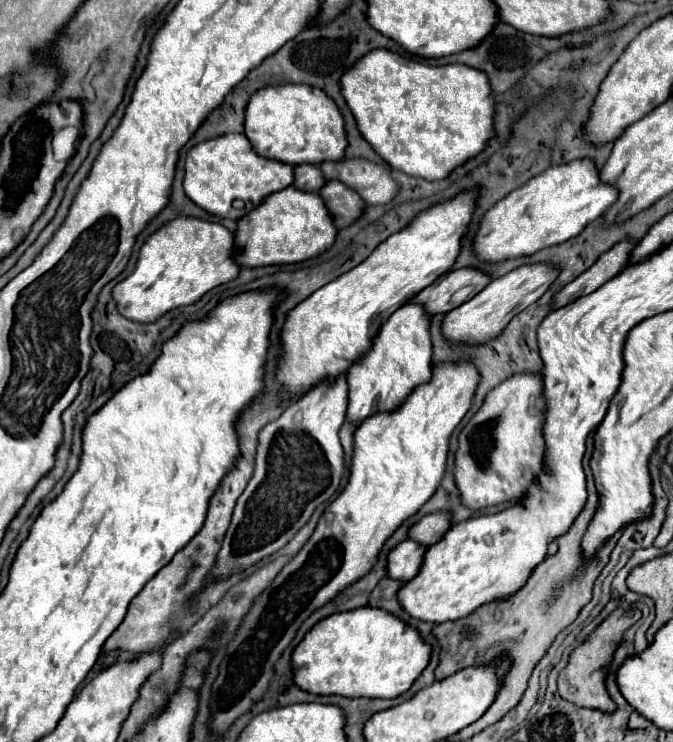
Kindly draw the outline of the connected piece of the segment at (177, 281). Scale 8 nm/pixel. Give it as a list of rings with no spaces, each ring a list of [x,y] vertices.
[[[177,216],[177,218],[169,220],[165,226],[161,226],[159,230],[155,230],[145,240],[145,244],[139,250],[135,270],[113,288],[113,300],[117,302],[117,310],[121,314],[125,314],[129,320],[153,322],[173,308],[193,304],[207,290],[233,280],[237,276],[237,272],[239,272],[239,266],[233,260],[233,234],[225,226],[221,226],[217,222],[207,222],[201,218]]]

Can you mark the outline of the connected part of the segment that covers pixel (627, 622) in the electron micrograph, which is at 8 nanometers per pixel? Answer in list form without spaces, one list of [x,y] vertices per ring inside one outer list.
[[[615,608],[589,636],[587,640],[575,648],[569,656],[567,666],[559,672],[557,678],[557,686],[559,686],[559,694],[583,708],[597,708],[603,712],[613,712],[615,710],[615,702],[609,698],[607,690],[605,690],[605,666],[609,666],[609,660],[613,658],[613,652],[617,650],[617,646],[621,644],[623,632],[627,628],[631,628],[637,620],[641,618],[641,610],[625,610],[625,608]]]

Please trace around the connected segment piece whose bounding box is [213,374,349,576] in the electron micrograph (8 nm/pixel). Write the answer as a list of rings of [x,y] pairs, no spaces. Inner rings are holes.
[[[347,374],[321,380],[259,432],[255,472],[237,500],[231,526],[217,556],[215,576],[245,570],[283,548],[307,524],[315,508],[335,494],[343,476],[339,430],[345,420],[347,394]]]

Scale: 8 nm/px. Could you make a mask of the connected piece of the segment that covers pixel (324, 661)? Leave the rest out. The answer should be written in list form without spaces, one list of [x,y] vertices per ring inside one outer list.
[[[363,606],[363,608],[357,608],[357,610],[349,610],[349,612],[341,612],[341,614],[333,614],[333,616],[327,616],[321,624],[315,624],[307,634],[305,638],[299,642],[299,646],[293,650],[293,680],[297,680],[297,686],[305,692],[315,692],[317,696],[345,696],[345,698],[395,698],[403,692],[407,692],[411,688],[411,684],[417,680],[417,676],[425,670],[425,666],[429,664],[429,654],[431,654],[431,646],[425,644],[421,640],[421,636],[417,634],[415,628],[403,624],[399,618],[391,616],[389,612],[385,610],[379,610],[379,608],[369,608],[369,606]]]

